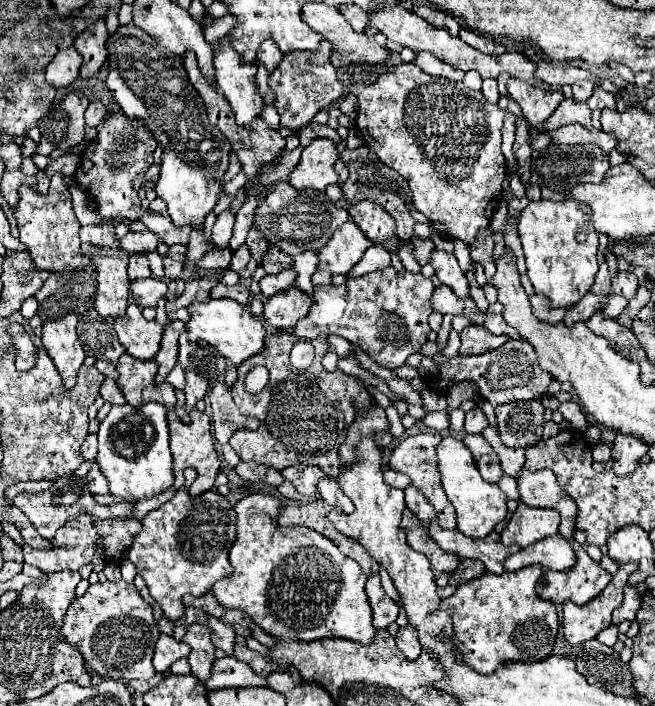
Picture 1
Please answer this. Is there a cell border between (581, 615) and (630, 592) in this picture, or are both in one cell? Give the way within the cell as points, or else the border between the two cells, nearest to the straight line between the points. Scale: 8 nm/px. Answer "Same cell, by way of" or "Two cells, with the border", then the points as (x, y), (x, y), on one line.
Two cells, with the border (611, 625), (612, 613), (617, 608), (619, 608), (619, 606), (621, 606), (621, 604), (623, 603), (624, 589), (628, 585)

